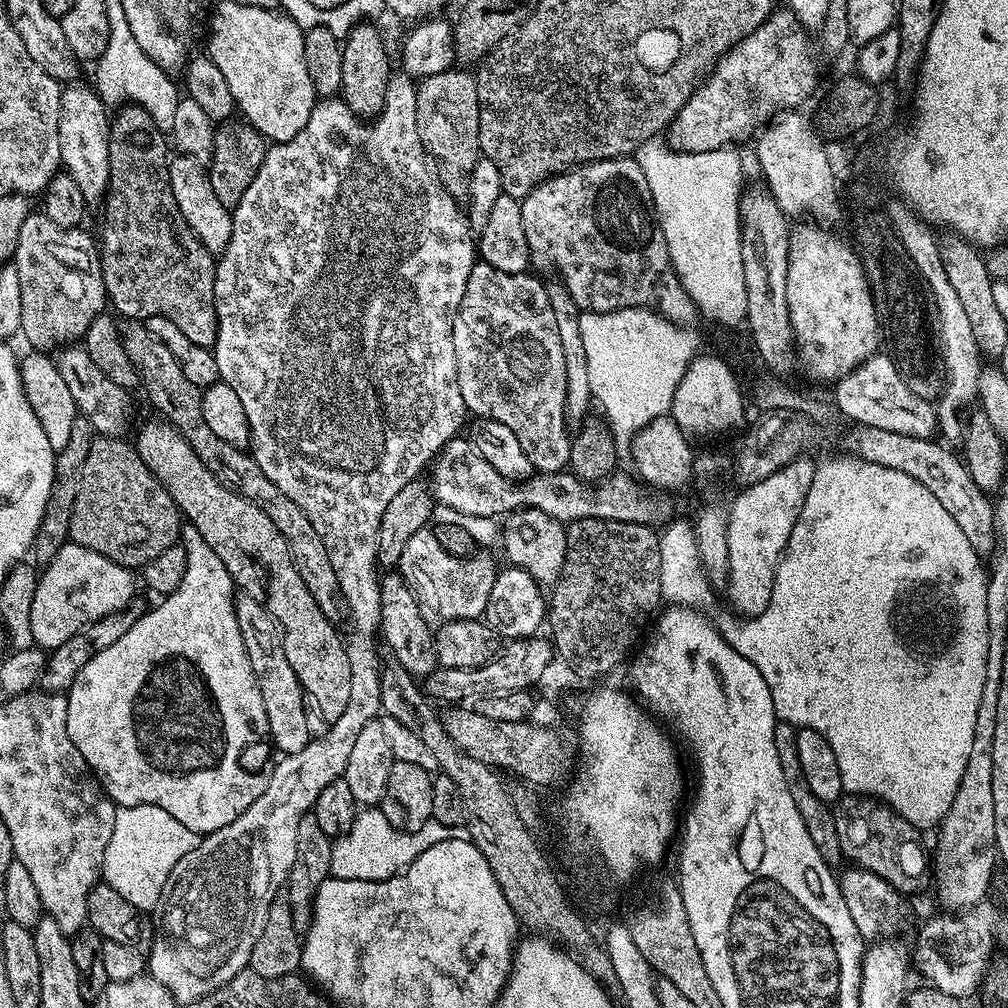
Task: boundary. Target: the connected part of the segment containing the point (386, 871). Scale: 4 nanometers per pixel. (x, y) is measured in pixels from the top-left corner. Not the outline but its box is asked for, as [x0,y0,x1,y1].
[326,811,426,880]

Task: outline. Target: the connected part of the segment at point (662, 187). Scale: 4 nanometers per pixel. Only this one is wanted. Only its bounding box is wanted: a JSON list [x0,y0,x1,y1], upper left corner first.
[634,143,748,326]

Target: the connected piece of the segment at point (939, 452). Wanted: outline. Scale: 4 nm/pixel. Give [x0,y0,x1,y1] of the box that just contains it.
[843,424,992,537]

